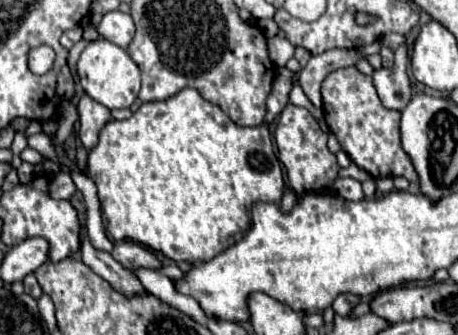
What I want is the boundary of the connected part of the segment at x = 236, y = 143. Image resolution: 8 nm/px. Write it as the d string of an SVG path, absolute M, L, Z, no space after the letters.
M182 89L180 93L164 99L164 101L152 101L144 103L130 119L124 121L110 121L100 131L98 145L88 153L88 177L98 187L98 197L102 205L102 215L106 219L106 231L114 241L136 241L142 243L154 251L164 253L168 259L174 261L186 261L186 263L202 263L202 259L212 259L218 255L218 251L224 251L234 237L242 237L250 229L250 211L254 203L278 203L284 193L284 177L282 177L282 165L278 157L274 155L274 145L270 139L270 131L266 125L258 127L238 127L230 121L230 117L214 103L202 99L202 95L196 89Z

